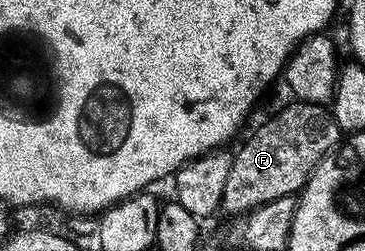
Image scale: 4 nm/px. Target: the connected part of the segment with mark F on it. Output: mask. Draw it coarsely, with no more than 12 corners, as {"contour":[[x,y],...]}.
{"contour":[[291,101],[231,156],[222,214],[302,192],[341,142],[326,106]]}

